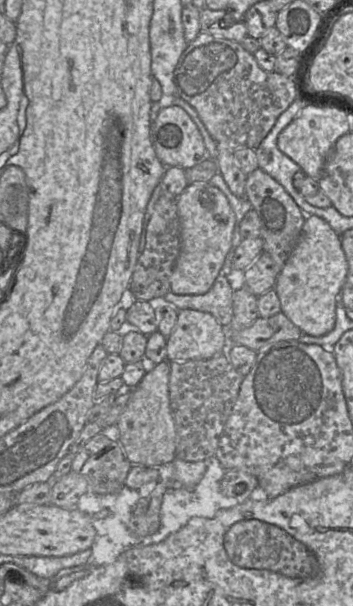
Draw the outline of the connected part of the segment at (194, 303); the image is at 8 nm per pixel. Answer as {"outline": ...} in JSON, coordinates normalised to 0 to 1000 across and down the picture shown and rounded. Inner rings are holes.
{"outline":[[[623,449],[598,477],[581,485],[501,487],[482,480],[462,495],[501,512],[544,510],[595,517],[640,540],[660,525],[660,482],[643,457]]]}

